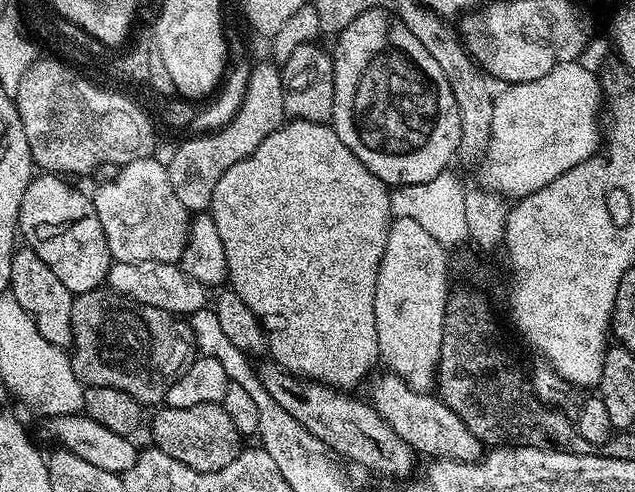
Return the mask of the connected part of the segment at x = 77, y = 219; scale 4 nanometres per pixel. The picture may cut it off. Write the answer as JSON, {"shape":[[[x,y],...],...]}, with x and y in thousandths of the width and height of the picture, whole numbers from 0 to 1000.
{"shape":[[[60,356],[44,372],[38,388],[38,404],[31,413],[31,437],[28,439],[28,463],[38,476],[39,496],[88,551],[88,567],[101,575],[112,591],[134,591],[153,587],[165,573],[169,555],[173,553],[176,524],[172,498],[165,486],[164,463],[148,427],[148,411],[140,398],[135,400],[123,384],[109,376],[109,366],[91,356]]]}

